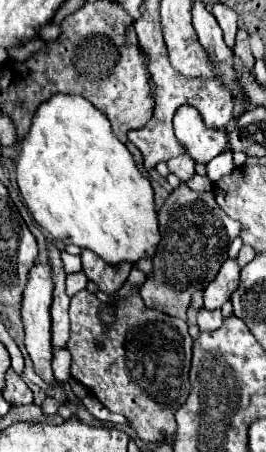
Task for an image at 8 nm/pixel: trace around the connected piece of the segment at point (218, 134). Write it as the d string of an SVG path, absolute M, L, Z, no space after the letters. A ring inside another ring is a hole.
M181 106L173 118L175 136L183 144L185 154L197 164L209 164L227 148L225 130L211 130L203 124L197 108Z

